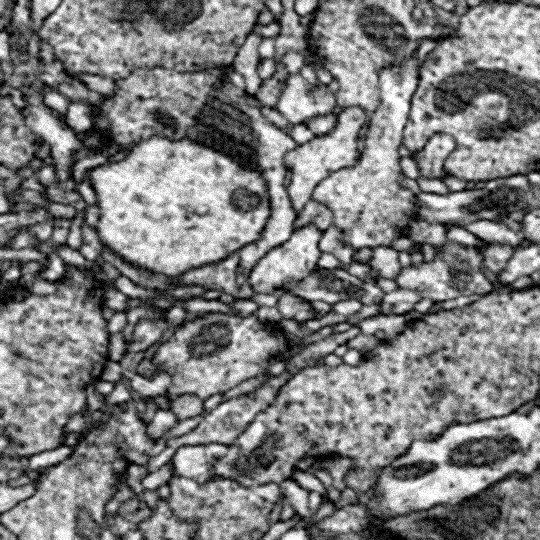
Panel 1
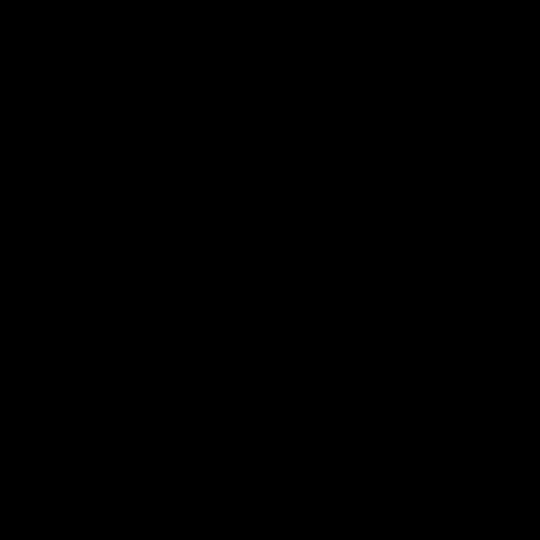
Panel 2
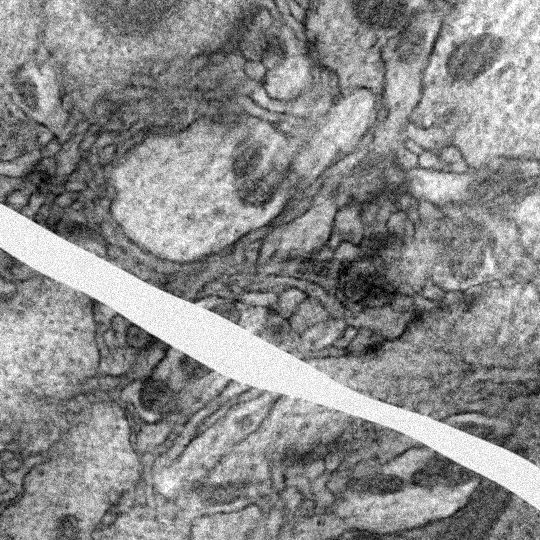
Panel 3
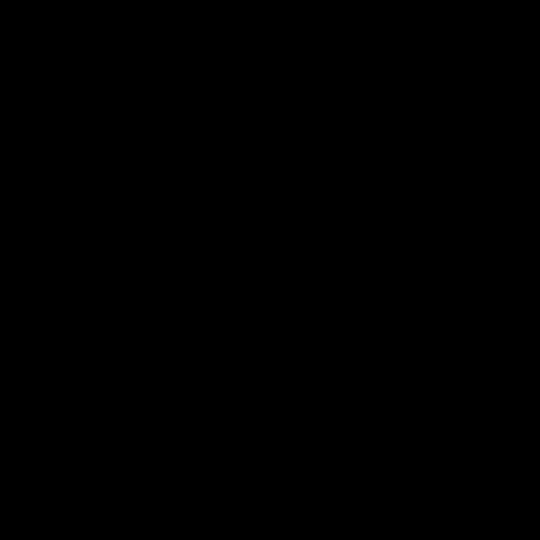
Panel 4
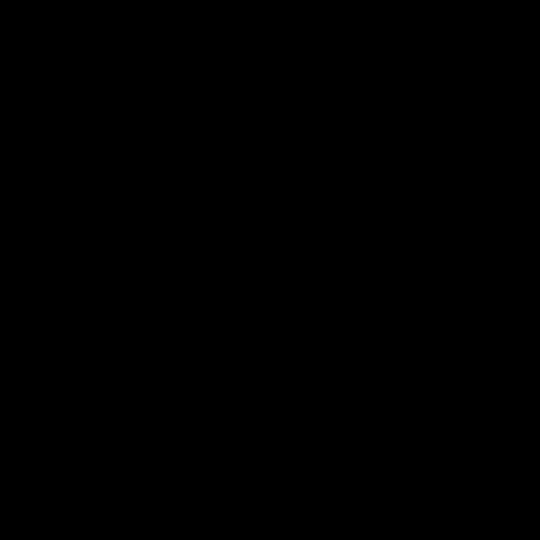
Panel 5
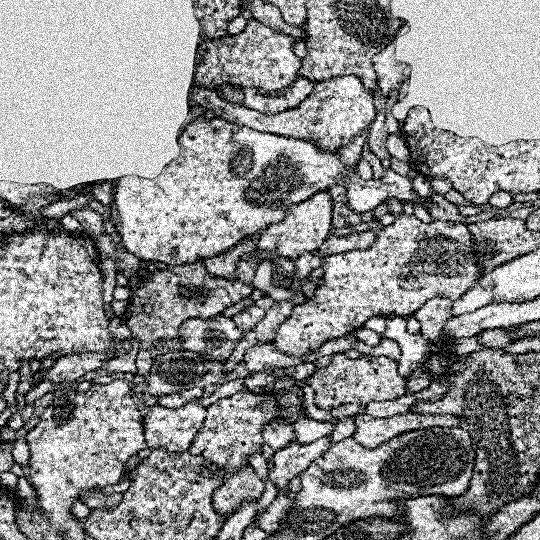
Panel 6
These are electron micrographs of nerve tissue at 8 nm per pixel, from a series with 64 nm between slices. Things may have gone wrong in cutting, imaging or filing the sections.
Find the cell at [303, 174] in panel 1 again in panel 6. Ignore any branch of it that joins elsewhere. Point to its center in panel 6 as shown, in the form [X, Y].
[339, 110]

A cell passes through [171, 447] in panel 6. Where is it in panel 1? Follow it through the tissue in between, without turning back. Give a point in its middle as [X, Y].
[195, 463]

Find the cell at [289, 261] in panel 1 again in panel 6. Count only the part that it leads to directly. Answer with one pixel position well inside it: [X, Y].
[307, 225]

